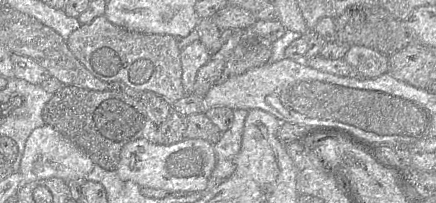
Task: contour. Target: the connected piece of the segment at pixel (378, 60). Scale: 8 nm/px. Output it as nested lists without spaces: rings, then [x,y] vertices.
[[[352,45],[344,59],[359,75],[354,78],[372,79],[388,72],[389,57],[368,47]]]

